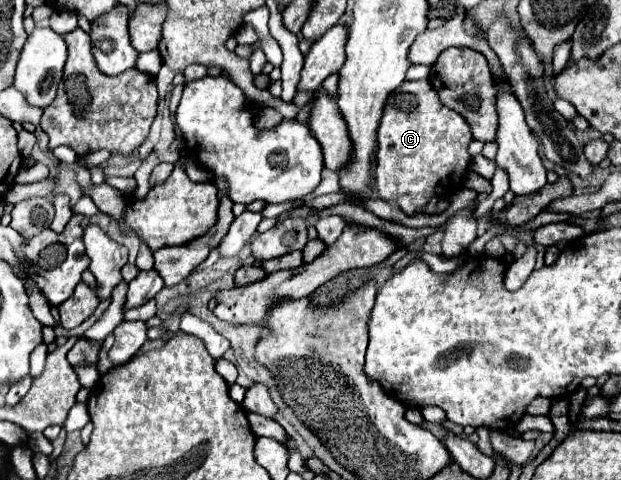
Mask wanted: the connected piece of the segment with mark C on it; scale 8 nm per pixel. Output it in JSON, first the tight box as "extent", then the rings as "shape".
{"extent":[377,79,473,215],"shape":[[[429,79],[405,81],[395,95],[387,99],[377,139],[377,197],[395,201],[405,215],[415,215],[433,197],[449,197],[449,191],[463,187],[463,177],[471,161],[467,151],[473,139],[471,127],[457,111],[441,103]]]}

